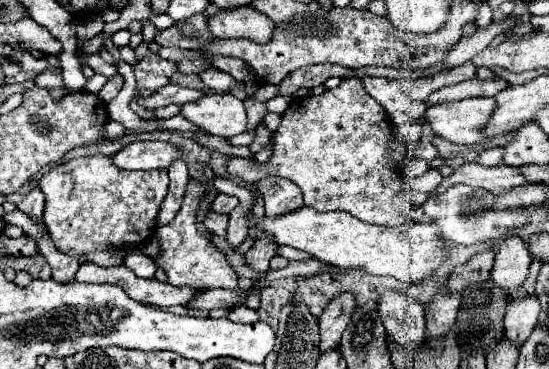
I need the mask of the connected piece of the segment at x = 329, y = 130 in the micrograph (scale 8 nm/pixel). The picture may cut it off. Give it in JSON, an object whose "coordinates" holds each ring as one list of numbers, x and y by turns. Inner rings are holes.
{"coordinates":[[344,78,340,86,332,90,324,90,318,96,296,98,282,114,280,126,274,134,274,150,266,164,260,164,256,158,238,158,230,156,226,162,226,174,238,176,246,184,254,184,264,176,280,176,292,180,304,196,304,204,316,208,318,212,334,212,344,210,358,220,368,224,382,226,402,226,412,218,406,210,412,208,402,188,404,172,408,166,408,146,398,146,392,142,394,130,384,114,384,108,364,90,362,82,356,78]]}

